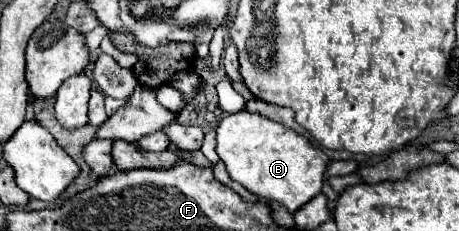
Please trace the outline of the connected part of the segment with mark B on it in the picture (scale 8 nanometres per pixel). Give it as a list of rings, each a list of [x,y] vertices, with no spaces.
[[[249,110],[221,118],[217,126],[217,154],[235,182],[261,198],[281,202],[289,212],[297,212],[321,192],[323,176],[331,162],[329,156],[323,150],[313,148],[305,136]]]

